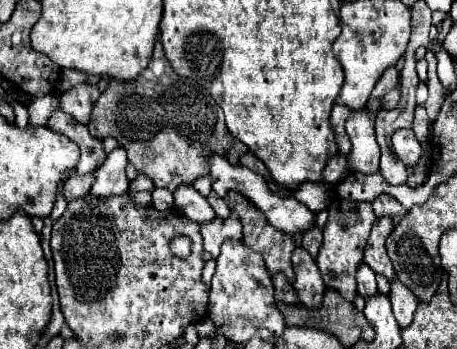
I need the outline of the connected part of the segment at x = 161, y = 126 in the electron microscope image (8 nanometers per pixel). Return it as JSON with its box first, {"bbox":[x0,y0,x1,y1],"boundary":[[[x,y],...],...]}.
{"bbox":[87,40,249,192],"boundary":[[[159,40],[155,42],[155,50],[153,50],[153,56],[151,56],[147,68],[135,80],[127,80],[127,82],[111,80],[109,82],[107,90],[93,104],[91,120],[89,120],[87,128],[93,138],[107,138],[107,136],[115,138],[127,150],[127,158],[135,166],[137,172],[151,178],[155,186],[169,188],[171,192],[179,184],[193,184],[195,178],[205,176],[209,172],[205,168],[205,156],[209,156],[213,150],[217,150],[217,154],[231,160],[231,164],[239,164],[239,158],[249,152],[249,148],[245,144],[241,144],[237,138],[233,138],[229,134],[221,106],[215,104],[215,100],[209,96],[209,92],[203,90],[201,86],[193,84],[191,80],[181,78],[173,70],[171,62],[165,58],[165,52],[163,52],[163,46]]]}

